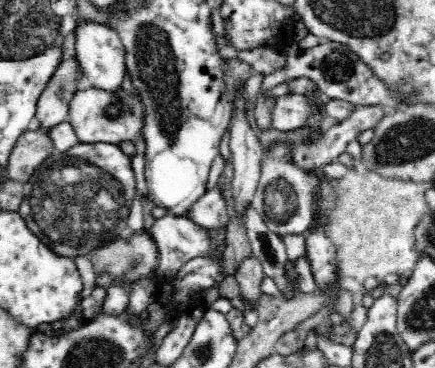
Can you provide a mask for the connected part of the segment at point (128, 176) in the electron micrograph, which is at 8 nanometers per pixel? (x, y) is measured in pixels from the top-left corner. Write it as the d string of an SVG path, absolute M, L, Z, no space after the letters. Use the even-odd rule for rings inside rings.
M78 143L76 146L68 149L65 152L60 152L55 149L55 151L48 157L45 158L45 161L41 163L40 166L36 167L32 177L29 181L24 182L24 197L21 208L19 208L19 215L25 221L25 224L29 226L29 229L33 231L34 235L37 235L37 238L51 247L53 251L57 251L57 255L65 256L71 259L74 259L77 256L86 256L90 257L91 253L95 249L99 249L101 245L113 241L113 239L124 238L129 235L129 230L127 227L127 219L130 214L131 205L133 198L135 197L135 173L133 172L133 167L131 166L131 158L129 155L126 155L118 144L113 143Z

